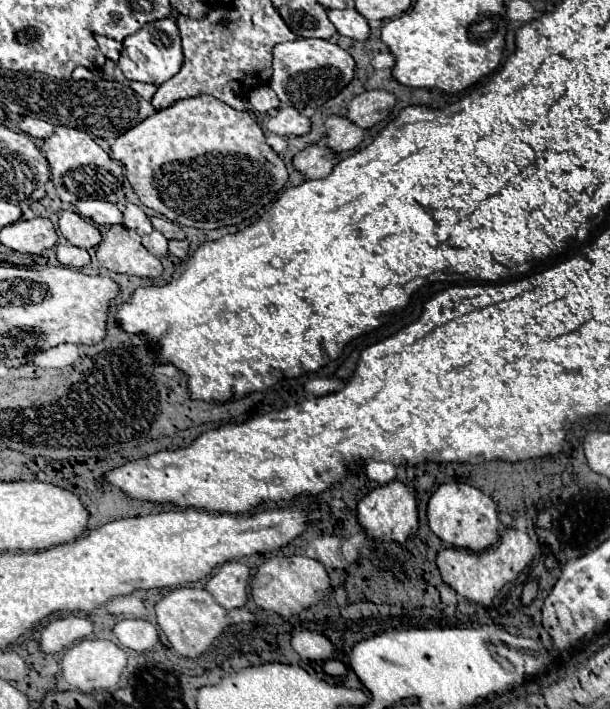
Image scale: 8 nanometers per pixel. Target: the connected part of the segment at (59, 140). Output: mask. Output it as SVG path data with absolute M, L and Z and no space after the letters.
M62 125L56 127L52 137L44 139L40 149L50 163L52 183L62 201L76 203L78 199L104 199L110 203L126 203L122 165L110 159L108 153L88 133Z

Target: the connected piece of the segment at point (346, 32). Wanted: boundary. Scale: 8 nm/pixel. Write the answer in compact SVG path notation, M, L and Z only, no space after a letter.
M356 9L328 11L328 17L342 37L350 37L356 41L366 41L370 37L368 21Z

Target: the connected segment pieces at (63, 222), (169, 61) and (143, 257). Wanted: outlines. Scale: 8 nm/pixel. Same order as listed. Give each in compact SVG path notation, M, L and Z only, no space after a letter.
M62 211L58 227L60 227L62 235L76 247L92 249L102 241L102 235L96 229L96 225L90 219L80 217L74 211Z
M158 19L146 23L140 31L126 37L118 65L124 77L130 81L162 85L164 81L172 79L182 67L182 47L180 47L180 33L176 23L172 19Z
M112 225L106 239L98 245L96 257L102 267L114 273L158 277L162 275L162 263L144 245L142 237L126 225Z

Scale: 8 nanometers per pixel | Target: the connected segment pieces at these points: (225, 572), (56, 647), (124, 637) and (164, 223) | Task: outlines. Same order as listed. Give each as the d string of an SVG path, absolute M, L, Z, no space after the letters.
M228 561L210 577L206 589L224 609L236 609L248 601L248 579L250 569L244 563Z
M68 615L46 625L40 637L40 649L44 653L58 653L78 639L88 637L94 631L94 623L88 617Z
M122 619L114 627L114 635L120 643L134 651L148 651L158 643L158 631L144 619Z
M152 217L152 225L154 229L158 229L166 239L186 239L186 233L172 221L164 219L164 217Z

